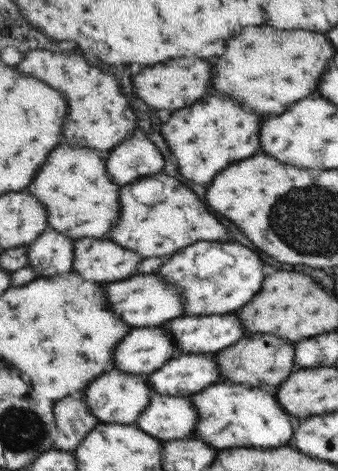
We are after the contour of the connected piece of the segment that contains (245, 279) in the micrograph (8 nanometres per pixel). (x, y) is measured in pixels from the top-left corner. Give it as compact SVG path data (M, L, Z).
M195 242L187 250L164 260L163 265L153 273L179 287L185 305L183 316L225 314L238 311L261 290L265 280L265 262L256 249L243 244Z

